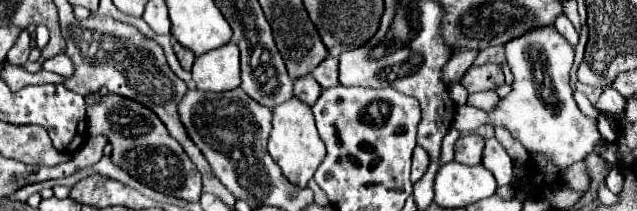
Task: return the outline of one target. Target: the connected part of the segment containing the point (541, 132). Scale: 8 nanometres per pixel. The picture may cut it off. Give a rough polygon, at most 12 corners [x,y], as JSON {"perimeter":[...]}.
{"perimeter":[[555,26],[505,44],[513,90],[491,114],[453,126],[505,126],[535,154],[539,186],[601,138],[569,88],[573,46]]}

